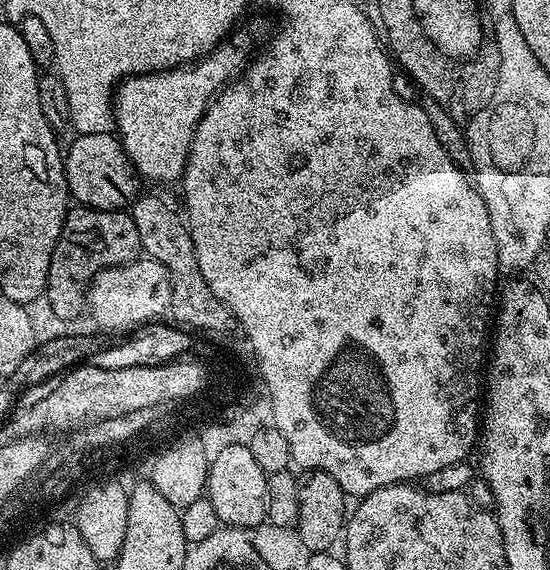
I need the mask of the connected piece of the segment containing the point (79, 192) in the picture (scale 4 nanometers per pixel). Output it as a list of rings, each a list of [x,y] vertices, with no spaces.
[[[111,132],[76,135],[75,141],[65,148],[67,190],[76,205],[100,208],[106,212],[126,209],[136,196],[140,195],[141,177],[125,154],[118,135]]]

